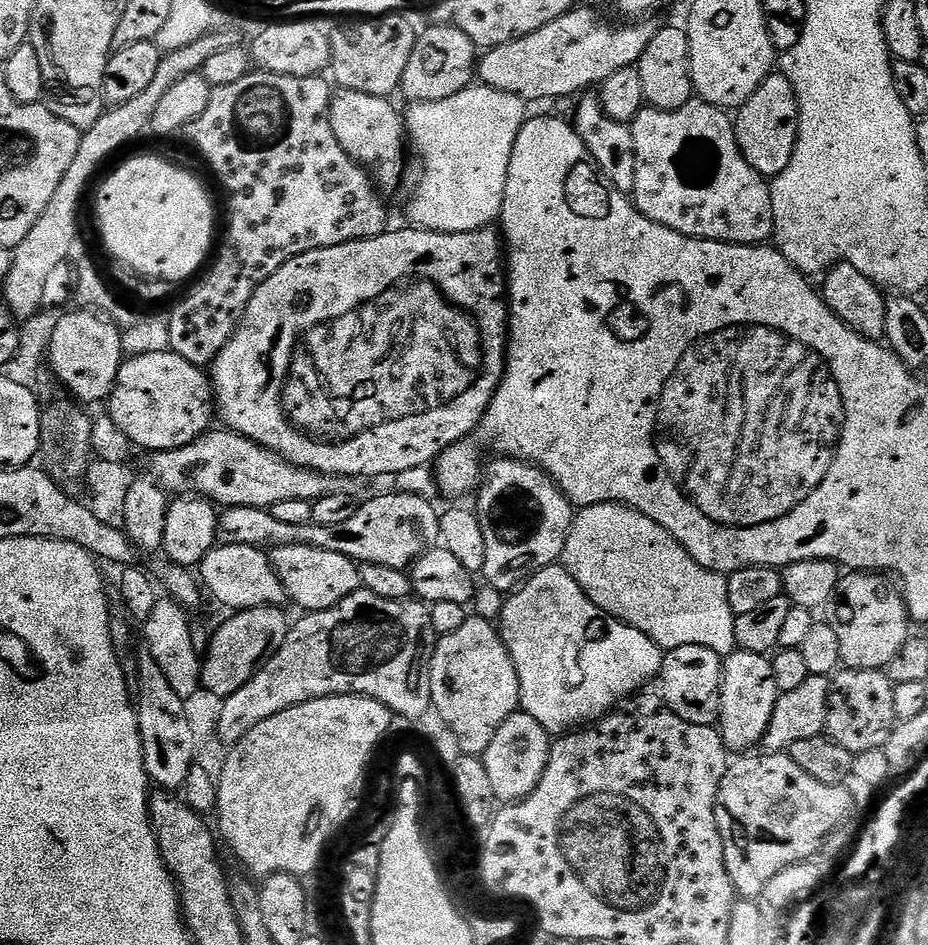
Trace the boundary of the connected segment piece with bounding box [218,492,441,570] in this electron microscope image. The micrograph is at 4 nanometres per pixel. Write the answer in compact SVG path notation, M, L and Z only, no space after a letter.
M388 492L357 507L354 518L335 526L303 524L290 526L278 522L266 508L224 508L219 513L221 544L254 546L261 550L277 544L309 544L322 550L334 550L360 564L377 564L391 568L411 569L416 561L440 544L441 513L428 500L412 492Z

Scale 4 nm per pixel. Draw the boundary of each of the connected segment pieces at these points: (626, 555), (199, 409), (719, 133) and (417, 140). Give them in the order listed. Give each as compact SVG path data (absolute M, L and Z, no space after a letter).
M599 504L598 506L579 509L572 517L572 529L566 538L562 567L572 575L574 582L578 582L578 586L582 586L582 590L590 598L590 602L594 602L594 606L598 606L606 614L618 618L623 624L634 626L634 630L642 630L642 634L650 637L659 648L671 650L678 646L706 646L719 654L721 658L737 651L736 639L734 638L734 622L737 616L730 610L728 576L711 572L706 566L698 566L698 562L694 562L694 558L690 558L690 554L686 554L684 547L662 526L658 526L658 522L646 518L646 514L629 508L627 504Z
M171 350L158 354L142 354L125 359L120 366L116 389L106 401L107 415L126 434L129 445L145 448L148 454L178 450L203 436L214 424L214 389L205 369L186 362Z
M693 98L686 106L673 112L645 107L630 127L636 155L636 178L631 195L642 215L670 230L678 230L678 234L699 240L760 246L773 239L776 223L769 181L760 176L750 162L746 162L738 146L733 117L725 109L716 108L699 98Z
M473 86L454 94L454 98L442 98L442 102L416 102L409 108L412 109L406 112L406 136L424 163L416 193L408 204L408 216L412 219L409 221L427 232L446 234L473 232L495 225L499 221L506 194L510 154L524 121L529 119L529 105L520 96L487 86Z

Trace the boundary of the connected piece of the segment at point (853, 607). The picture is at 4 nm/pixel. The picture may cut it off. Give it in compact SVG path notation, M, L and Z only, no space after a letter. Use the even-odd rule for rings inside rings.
M852 570L841 575L834 603L830 608L831 612L830 623L834 634L838 634L838 642L842 649L840 663L844 668L887 669L888 663L894 658L894 654L898 654L898 650L902 650L902 646L910 639L908 604L904 601L901 585L891 575L863 570Z

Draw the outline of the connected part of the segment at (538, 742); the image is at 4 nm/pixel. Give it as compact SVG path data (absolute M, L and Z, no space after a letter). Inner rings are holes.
M517 710L513 716L506 718L506 722L502 722L494 742L490 742L482 757L486 774L490 774L490 783L494 785L497 801L524 800L536 789L546 770L549 747L549 732L534 718L530 718L530 714Z

